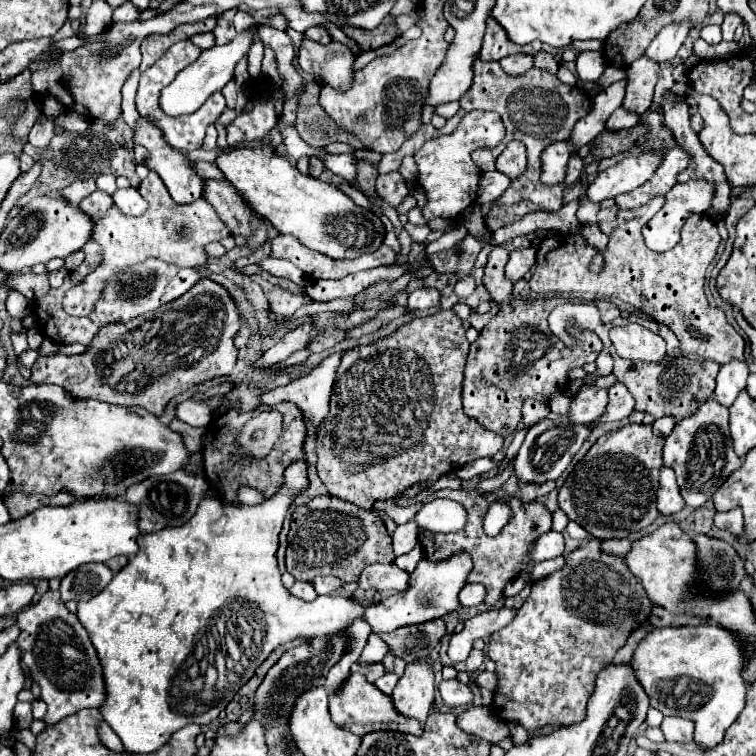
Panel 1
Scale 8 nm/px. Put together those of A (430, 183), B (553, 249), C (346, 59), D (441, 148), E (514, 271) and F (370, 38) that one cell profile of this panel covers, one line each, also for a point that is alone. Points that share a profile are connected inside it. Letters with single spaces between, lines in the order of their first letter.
A D
B
C
E
F

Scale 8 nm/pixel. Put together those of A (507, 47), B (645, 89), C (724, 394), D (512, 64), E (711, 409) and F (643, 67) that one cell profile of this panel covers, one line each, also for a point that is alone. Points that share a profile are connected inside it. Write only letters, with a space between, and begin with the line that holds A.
A
B F
C
D
E

